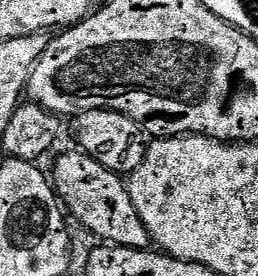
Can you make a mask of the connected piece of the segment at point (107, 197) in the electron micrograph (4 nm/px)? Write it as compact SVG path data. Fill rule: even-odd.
M75 151L64 153L52 165L50 180L60 198L63 208L70 214L71 220L89 229L101 242L110 245L125 245L131 249L147 249L150 238L138 211L128 194L128 186L121 174L110 171L98 163L89 153Z

